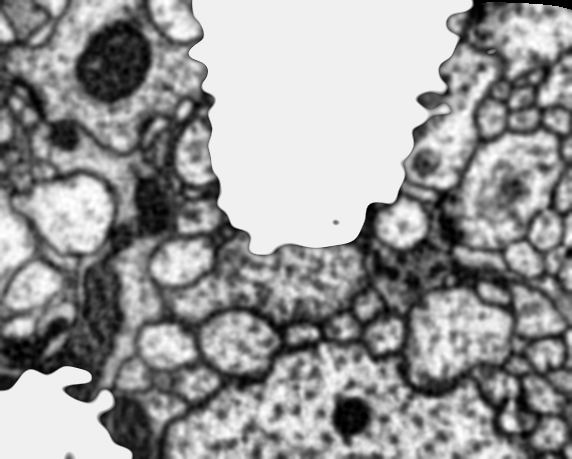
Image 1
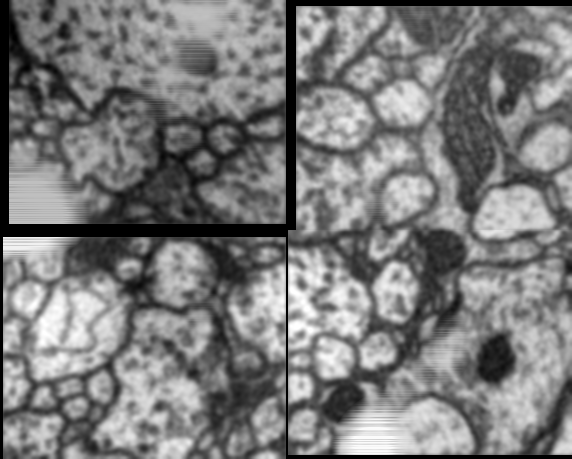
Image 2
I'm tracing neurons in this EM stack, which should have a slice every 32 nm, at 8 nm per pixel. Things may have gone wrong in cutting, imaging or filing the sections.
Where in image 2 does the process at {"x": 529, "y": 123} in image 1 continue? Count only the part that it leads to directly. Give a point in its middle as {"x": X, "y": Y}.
{"x": 71, "y": 386}

